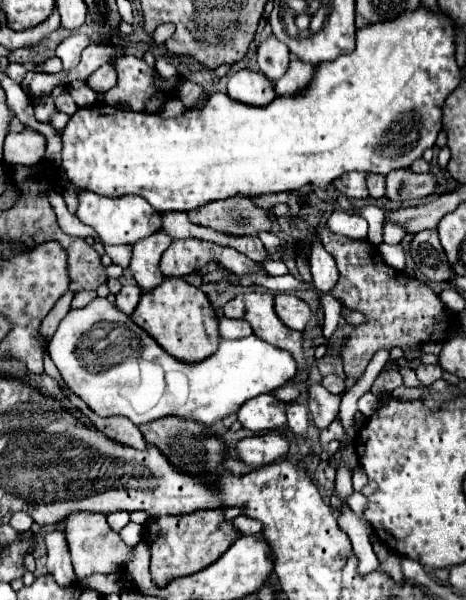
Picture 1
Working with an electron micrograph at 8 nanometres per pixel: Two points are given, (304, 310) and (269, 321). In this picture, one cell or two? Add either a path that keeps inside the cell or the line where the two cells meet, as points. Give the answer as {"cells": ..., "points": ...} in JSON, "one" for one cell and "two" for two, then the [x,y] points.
{"cells":"two","points":[[274,297],[275,312],[283,321],[283,324],[302,333]]}

